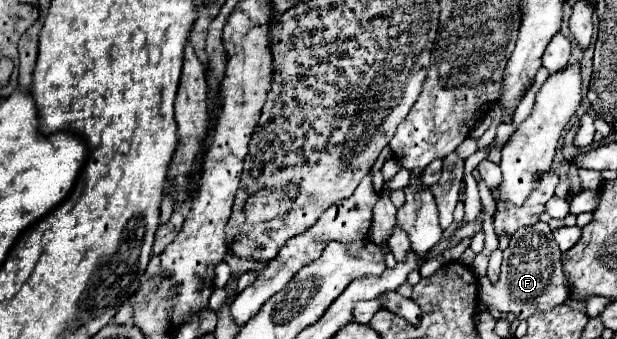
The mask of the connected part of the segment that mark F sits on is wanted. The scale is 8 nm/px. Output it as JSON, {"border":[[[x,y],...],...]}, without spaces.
{"border":[[[536,222],[532,228],[520,228],[504,250],[502,274],[496,286],[478,286],[478,296],[486,306],[496,308],[502,314],[512,314],[520,320],[536,312],[548,312],[570,298],[570,284],[564,278],[562,258],[558,244],[552,238],[552,230],[544,222]]]}

